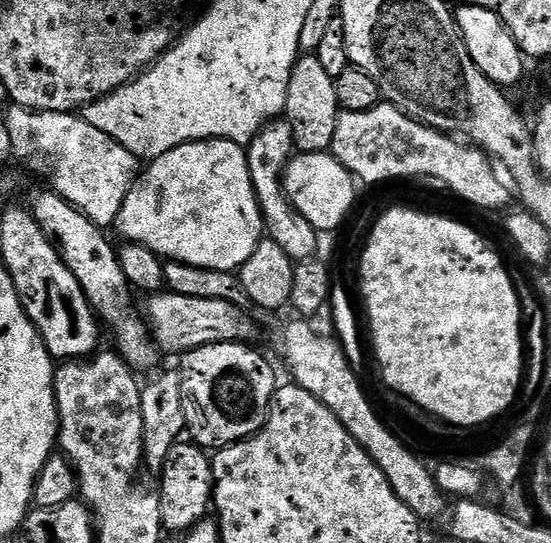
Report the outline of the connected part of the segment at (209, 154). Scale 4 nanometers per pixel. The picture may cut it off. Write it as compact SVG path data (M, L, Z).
M187 141L185 145L179 145L170 151L166 151L166 155L158 155L153 161L147 162L146 168L137 176L130 187L114 224L115 231L117 230L124 236L123 240L125 242L138 243L142 247L157 253L161 259L181 261L194 267L226 271L227 273L238 271L242 267L242 263L246 263L246 259L250 259L250 255L254 255L254 247L258 247L258 243L265 236L266 230L254 191L254 183L250 179L250 167L248 166L248 154L245 146L233 141Z

